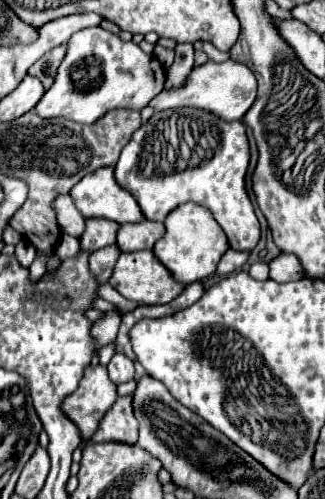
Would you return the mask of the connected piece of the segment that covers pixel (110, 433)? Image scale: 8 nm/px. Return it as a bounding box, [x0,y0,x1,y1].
[90,395,138,443]

